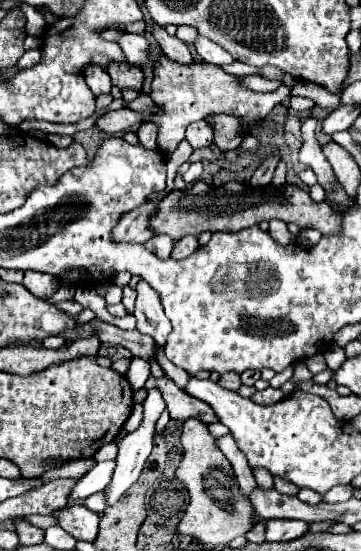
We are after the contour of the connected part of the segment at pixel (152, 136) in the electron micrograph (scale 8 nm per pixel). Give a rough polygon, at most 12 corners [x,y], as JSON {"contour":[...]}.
{"contour":[[142,122],[138,138],[144,148],[156,148],[158,126]]}

